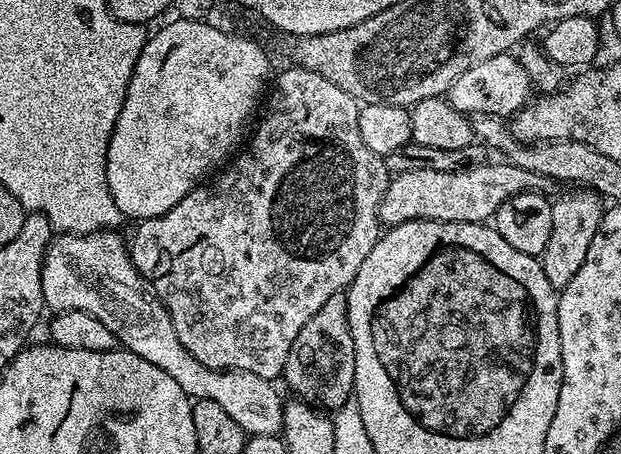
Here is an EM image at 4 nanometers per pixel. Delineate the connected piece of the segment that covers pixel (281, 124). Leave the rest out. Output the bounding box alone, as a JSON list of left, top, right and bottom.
[129,67,391,381]

